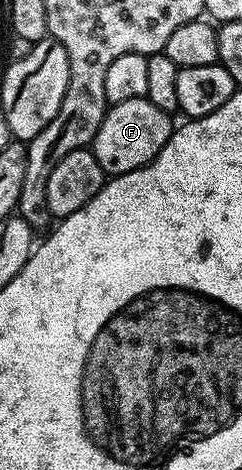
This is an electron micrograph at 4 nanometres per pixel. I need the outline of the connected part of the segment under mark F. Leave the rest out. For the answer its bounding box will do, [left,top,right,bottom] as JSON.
[91,98,175,176]

